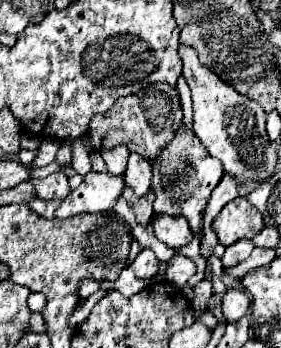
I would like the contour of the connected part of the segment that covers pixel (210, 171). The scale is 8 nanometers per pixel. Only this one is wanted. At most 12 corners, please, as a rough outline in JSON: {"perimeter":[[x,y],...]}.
{"perimeter":[[180,125],[152,161],[154,211],[200,215],[222,175],[200,139]]}

